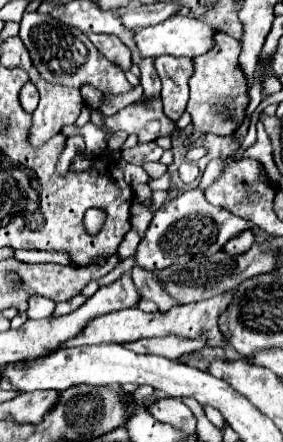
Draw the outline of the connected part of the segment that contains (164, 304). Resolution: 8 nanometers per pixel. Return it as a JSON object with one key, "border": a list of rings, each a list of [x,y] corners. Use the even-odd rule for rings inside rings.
{"border":[[[133,268],[131,276],[133,276],[135,288],[137,288],[141,300],[153,300],[161,310],[167,310],[167,308],[177,304],[161,290],[161,284],[157,284],[157,280],[153,278],[151,272],[145,272],[141,268]]]}

